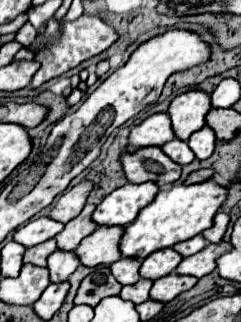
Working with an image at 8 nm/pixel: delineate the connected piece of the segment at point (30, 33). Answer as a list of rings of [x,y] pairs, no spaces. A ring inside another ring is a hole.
[[[26,23],[18,33],[16,33],[16,41],[22,45],[22,47],[30,47],[34,41],[36,41],[36,29],[30,25],[30,23]]]

